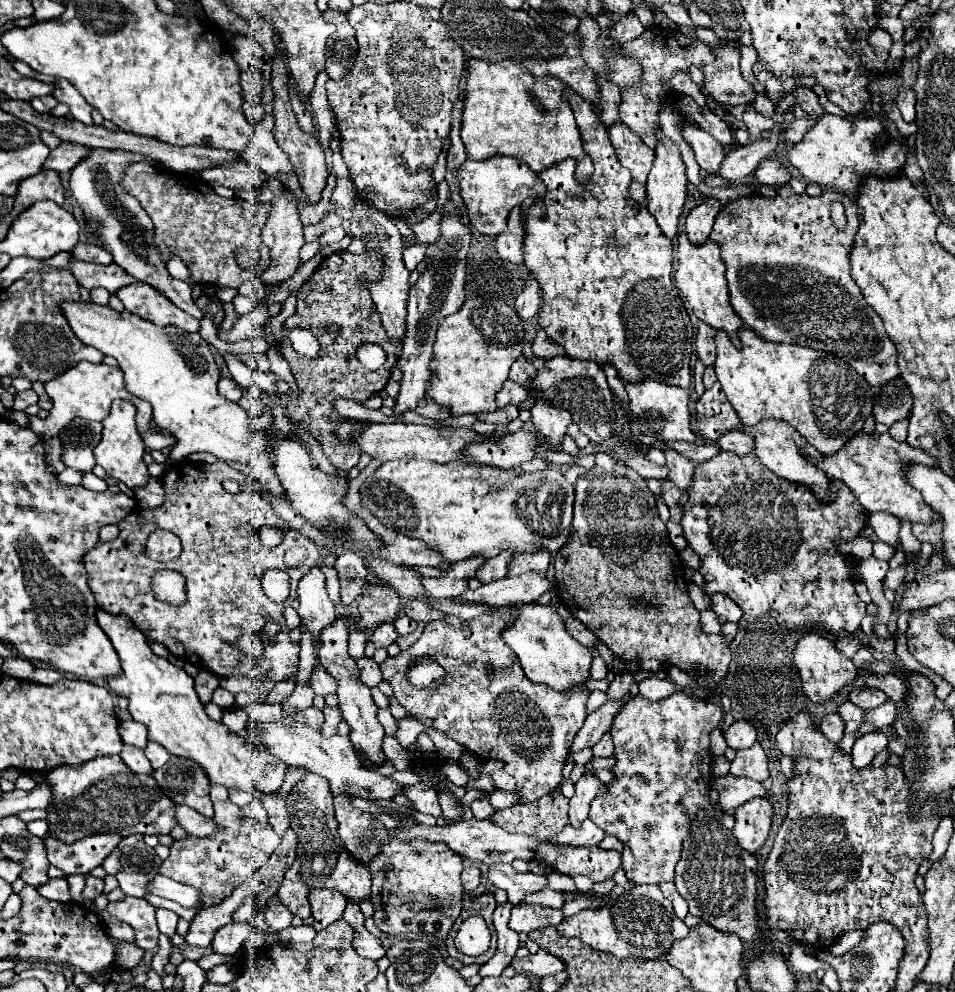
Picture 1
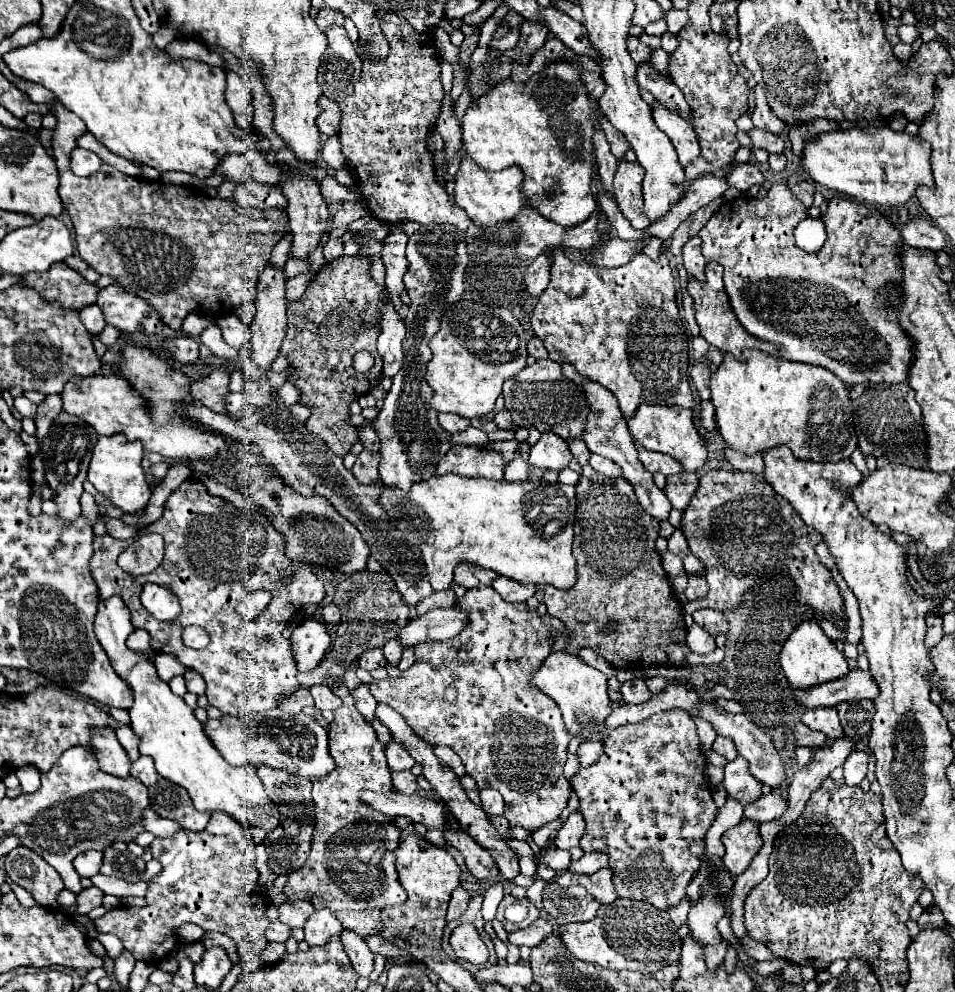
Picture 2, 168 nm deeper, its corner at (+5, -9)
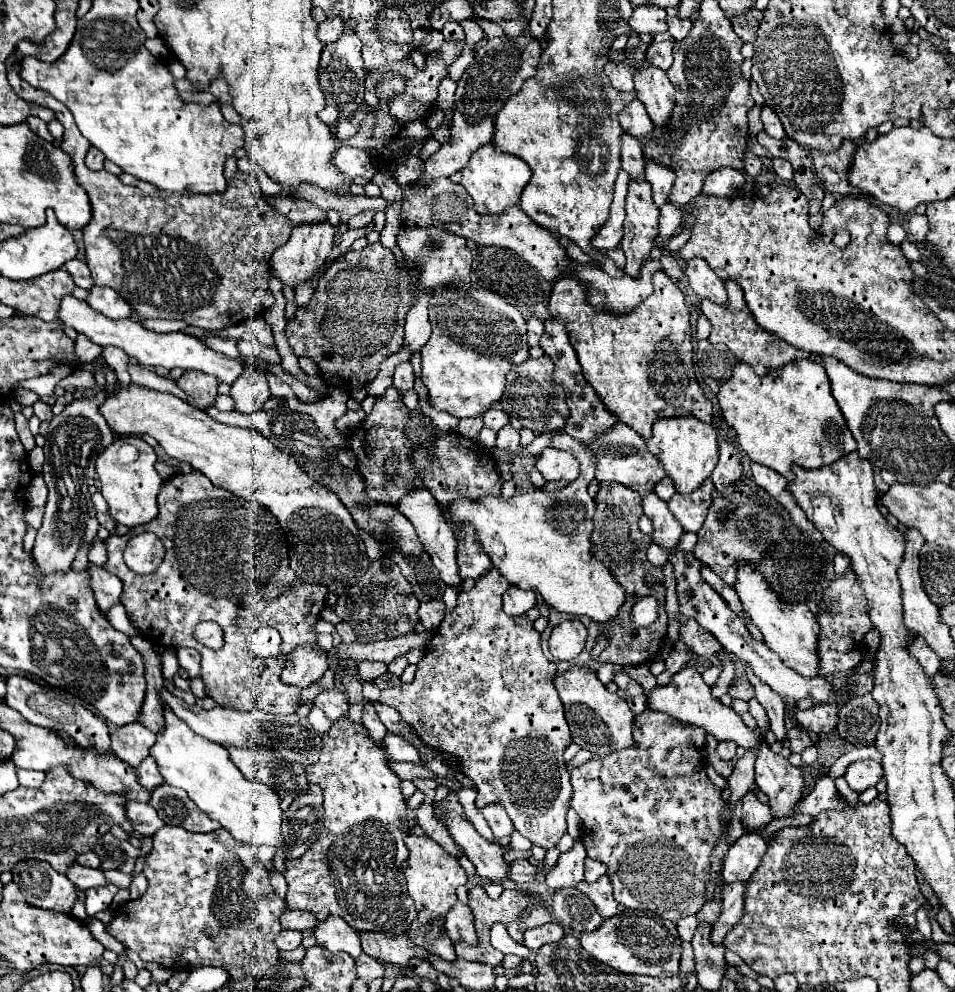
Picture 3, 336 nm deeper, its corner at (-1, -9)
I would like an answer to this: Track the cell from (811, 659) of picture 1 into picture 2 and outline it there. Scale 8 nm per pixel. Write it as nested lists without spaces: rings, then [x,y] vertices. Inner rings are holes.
[[[806,621],[790,633],[790,637],[784,641],[784,645],[780,649],[778,663],[794,689],[808,689],[808,687],[814,687],[814,685],[820,685],[826,681],[834,681],[838,677],[848,675],[848,671],[850,671],[844,653],[840,653],[836,649],[836,645],[824,635],[820,625],[814,621]]]

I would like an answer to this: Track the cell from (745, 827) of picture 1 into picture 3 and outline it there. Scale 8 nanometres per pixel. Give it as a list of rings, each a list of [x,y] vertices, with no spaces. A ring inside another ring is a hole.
[[[744,833],[742,837],[738,837],[724,857],[724,881],[748,881],[758,869],[766,849],[768,843],[758,833]]]

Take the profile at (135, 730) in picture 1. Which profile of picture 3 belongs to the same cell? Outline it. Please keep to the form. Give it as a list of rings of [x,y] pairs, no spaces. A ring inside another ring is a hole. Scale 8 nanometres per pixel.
[[[130,723],[118,727],[116,733],[112,733],[112,749],[116,757],[126,761],[128,765],[138,765],[150,751],[150,745],[154,745],[156,735],[146,729],[140,723]]]

